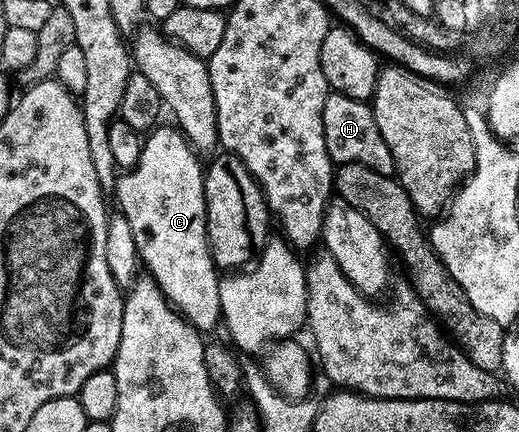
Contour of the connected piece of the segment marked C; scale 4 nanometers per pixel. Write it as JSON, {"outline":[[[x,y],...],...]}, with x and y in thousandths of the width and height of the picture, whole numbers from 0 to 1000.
{"outline":[[[337,289],[306,294],[310,319],[283,322],[277,350],[270,354],[266,380],[252,394],[233,400],[224,421],[224,468],[231,475],[229,493],[249,514],[264,565],[264,593],[295,650],[308,662],[337,715],[355,729],[355,738],[378,764],[399,769],[426,743],[424,697],[420,694],[420,618],[408,604],[401,579],[397,537],[397,463],[393,461],[393,394],[362,322],[341,315]]]}

